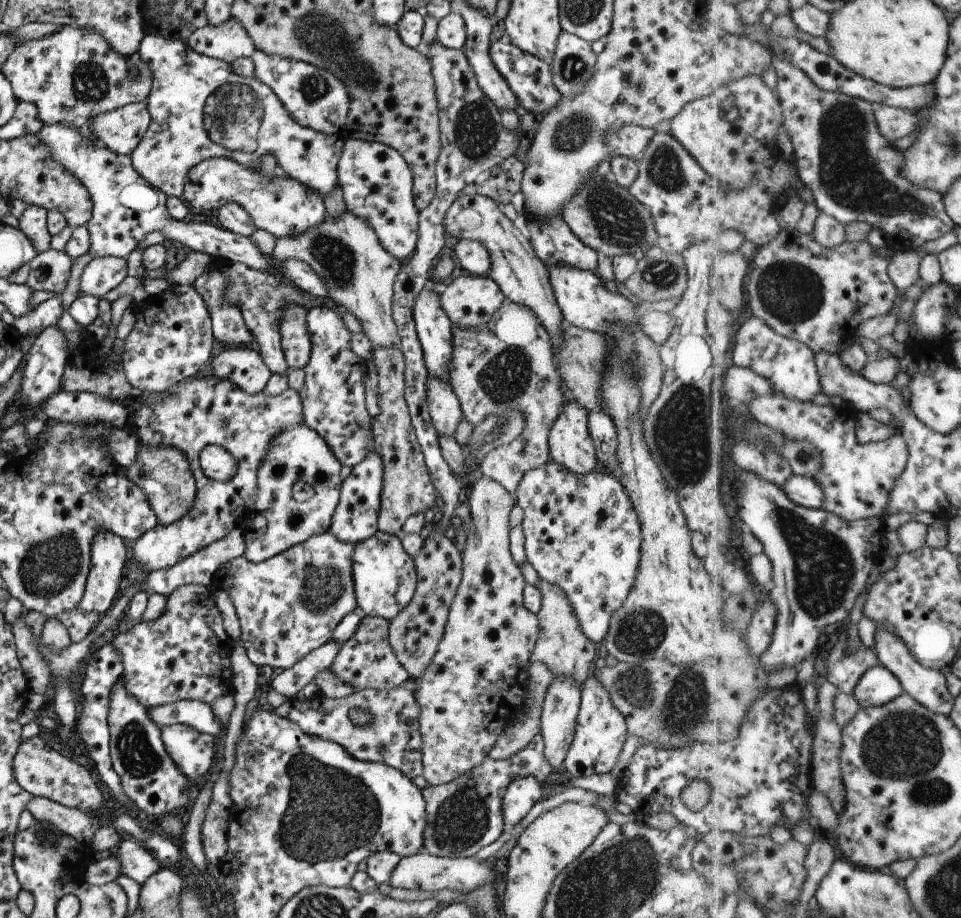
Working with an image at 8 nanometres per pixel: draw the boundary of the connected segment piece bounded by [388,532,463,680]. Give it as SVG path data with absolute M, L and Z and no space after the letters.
M432 532L415 559L416 591L412 601L391 621L388 640L396 658L412 680L422 676L438 652L450 606L462 579L463 561L450 534Z

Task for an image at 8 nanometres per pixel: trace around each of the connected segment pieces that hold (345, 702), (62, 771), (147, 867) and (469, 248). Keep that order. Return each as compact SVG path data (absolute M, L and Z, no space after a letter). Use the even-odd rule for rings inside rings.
M408 685L391 690L366 689L352 692L346 698L326 698L319 694L311 701L298 702L295 698L275 709L276 714L296 722L302 732L340 744L354 758L392 766L411 780L423 775L423 743L420 735L420 708ZM352 708L370 712L370 724L356 726L348 714Z
M39 735L21 742L13 759L13 768L18 785L31 796L45 797L91 815L105 810L102 792L98 784L92 780L91 772L80 764L64 758L60 752L50 748Z
M121 840L113 855L120 862L122 875L130 877L138 885L144 885L152 874L163 867L161 862L157 861L154 855L144 846L140 846L136 840Z
M461 239L452 242L450 250L454 258L458 258L462 268L472 276L490 276L492 258L484 242L478 240Z

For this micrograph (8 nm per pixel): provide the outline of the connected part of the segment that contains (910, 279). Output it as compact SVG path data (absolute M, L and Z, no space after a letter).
M912 249L896 252L890 265L890 276L900 290L910 290L916 284L923 284L921 263L929 252L925 249Z

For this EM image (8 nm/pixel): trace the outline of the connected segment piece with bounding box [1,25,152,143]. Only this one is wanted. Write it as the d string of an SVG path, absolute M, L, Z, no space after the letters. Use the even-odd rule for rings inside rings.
M64 25L61 30L40 40L18 44L1 69L10 82L18 101L34 104L44 125L74 126L82 138L99 143L90 128L92 118L112 112L131 103L146 102L152 88L152 72L140 58L138 51L132 56L120 56L110 48L102 34L90 28ZM128 70L136 70L128 78Z

